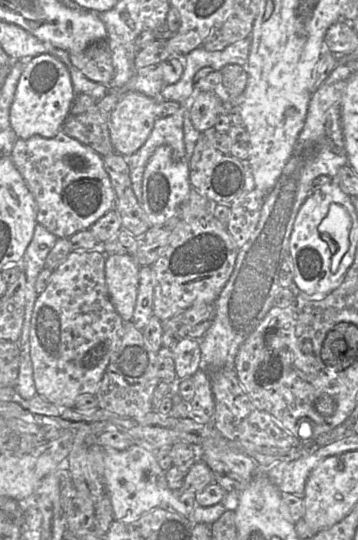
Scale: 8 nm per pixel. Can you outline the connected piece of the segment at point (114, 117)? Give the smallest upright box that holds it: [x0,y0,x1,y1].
[109,92,156,157]

